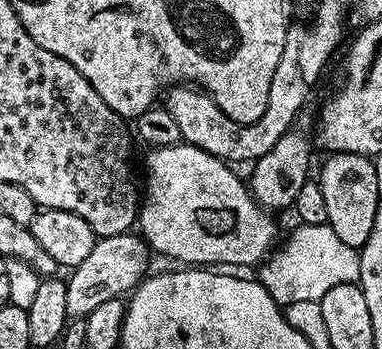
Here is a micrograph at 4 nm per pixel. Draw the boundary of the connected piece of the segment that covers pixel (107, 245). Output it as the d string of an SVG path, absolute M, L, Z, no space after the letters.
M128 231L121 235L98 238L93 251L89 251L88 257L76 269L70 270L66 278L68 314L72 318L82 319L100 303L130 294L148 276L147 260L150 257L153 257L152 250L138 232Z

